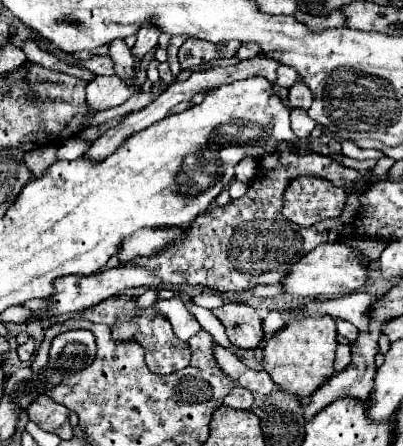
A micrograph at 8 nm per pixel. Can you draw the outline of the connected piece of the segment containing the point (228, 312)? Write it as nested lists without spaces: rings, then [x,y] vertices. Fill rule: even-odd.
[[[225,303],[211,313],[223,323],[227,337],[235,347],[255,349],[261,343],[263,327],[257,309],[245,303]]]

